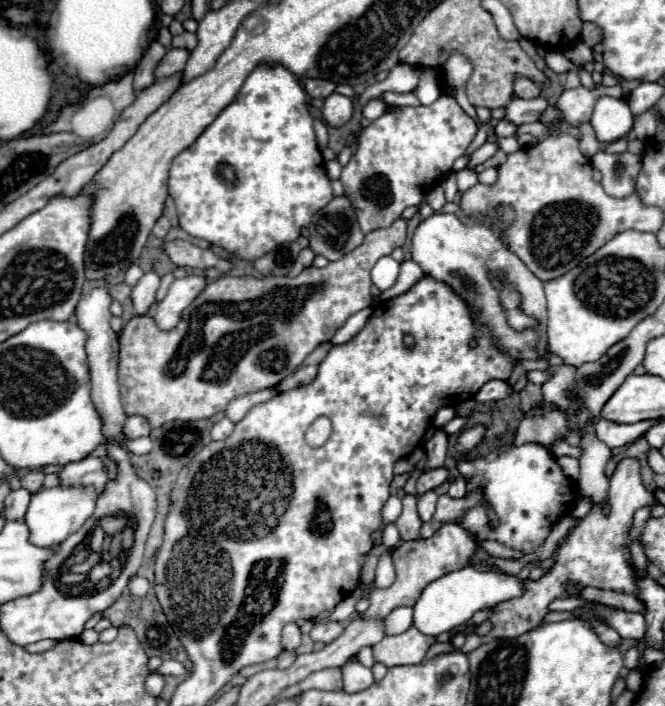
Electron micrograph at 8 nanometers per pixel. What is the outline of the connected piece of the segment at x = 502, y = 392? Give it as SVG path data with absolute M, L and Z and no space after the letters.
M488 381L476 395L474 399L478 403L492 403L492 401L500 401L508 395L508 383L506 381Z

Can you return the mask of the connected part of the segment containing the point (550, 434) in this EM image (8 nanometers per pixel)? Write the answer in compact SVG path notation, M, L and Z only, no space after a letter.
M534 405L520 421L514 445L524 443L538 443L546 449L554 445L554 441L560 441L568 433L568 421L566 415L558 407L542 407Z

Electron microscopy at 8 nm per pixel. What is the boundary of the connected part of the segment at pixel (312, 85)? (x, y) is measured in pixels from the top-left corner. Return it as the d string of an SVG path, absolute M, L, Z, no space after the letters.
M306 79L304 89L312 99L326 99L330 93L334 93L336 85L326 79Z

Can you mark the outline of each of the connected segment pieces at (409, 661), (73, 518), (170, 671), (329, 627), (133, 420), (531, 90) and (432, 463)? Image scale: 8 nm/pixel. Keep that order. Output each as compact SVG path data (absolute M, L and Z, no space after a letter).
M410 627L402 635L384 637L380 643L376 643L374 649L374 661L384 663L386 667L396 665L414 665L420 663L426 649L434 643L434 637L422 635L416 627Z
M52 487L52 489L40 489L32 493L32 501L26 511L26 525L30 529L30 541L38 547L50 547L50 545L62 543L70 533L78 531L84 525L84 521L92 515L96 497L98 495L92 487L88 489Z
M168 659L168 661L162 663L162 667L158 671L162 675L184 675L186 673L186 667L180 661L176 661L176 659Z
M328 621L328 623L316 623L310 631L310 637L314 641L322 641L322 643L330 643L334 641L340 633L344 631L344 625L338 621Z
M132 415L126 419L124 423L124 433L128 439L136 439L136 437L146 437L150 433L150 425L144 417L140 415Z
M516 79L514 93L518 97L522 97L522 99L534 99L534 97L540 95L540 87L534 81L530 81L530 79Z
M436 429L434 437L430 441L426 441L422 447L426 449L426 455L428 455L426 469L442 467L444 459L446 459L446 451L448 451L448 433L444 429Z

